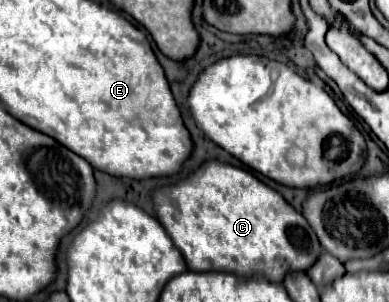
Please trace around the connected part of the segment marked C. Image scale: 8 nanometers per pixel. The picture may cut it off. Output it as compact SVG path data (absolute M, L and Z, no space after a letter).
M208 161L194 175L176 183L174 189L172 185L158 189L154 193L154 205L160 223L172 237L174 245L182 251L186 265L192 271L222 271L234 273L238 277L260 275L266 281L282 283L286 273L294 273L294 269L306 273L306 269L316 263L316 257L322 251L316 233L302 213L286 203L278 191L250 175L250 171L226 163Z

